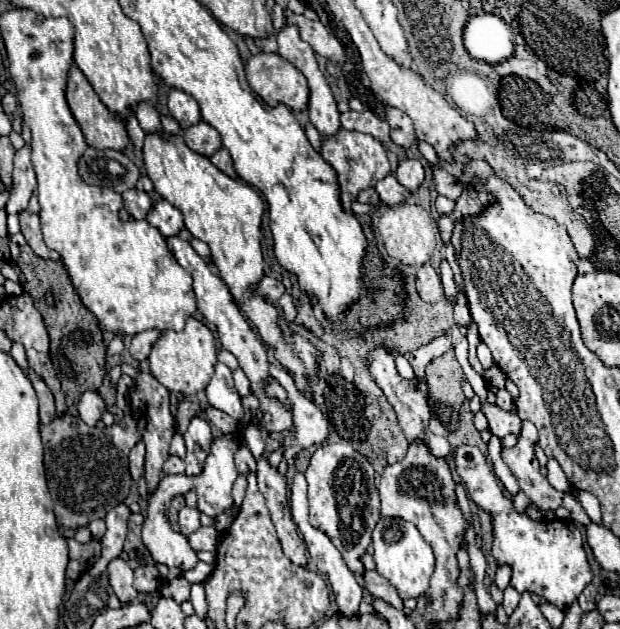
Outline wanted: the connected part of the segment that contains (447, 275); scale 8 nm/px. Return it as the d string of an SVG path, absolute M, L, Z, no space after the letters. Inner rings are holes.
M441 259L441 279L443 279L443 289L445 289L445 295L449 295L449 301L453 303L455 297L453 297L453 271L451 271L451 265L447 263L447 259Z

